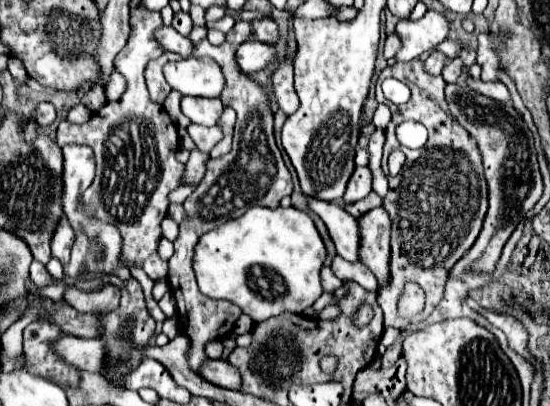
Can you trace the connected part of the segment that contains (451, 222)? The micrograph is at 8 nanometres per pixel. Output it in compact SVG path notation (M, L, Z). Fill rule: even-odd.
M397 63L395 67L385 67L377 79L377 103L385 103L393 115L385 129L387 143L385 143L383 169L387 169L387 155L393 151L393 145L399 145L395 137L395 127L399 123L413 119L423 123L429 131L425 147L417 151L401 147L407 161L401 167L399 175L391 177L389 171L385 171L389 177L389 191L383 199L383 207L387 209L393 221L391 283L379 291L379 305L385 313L385 327L395 327L399 331L407 329L407 325L411 323L411 319L393 319L393 299L399 299L403 285L407 281L413 281L423 289L425 307L419 315L419 321L423 321L441 301L449 269L471 249L487 213L487 181L483 177L481 153L475 145L475 139L449 113L443 93L445 81L441 77L433 77L433 93L427 93L427 89L423 89L419 81L411 79L409 73L411 73L411 63ZM385 77L395 77L403 81L411 89L411 99L403 105L387 101L381 93L381 81Z

